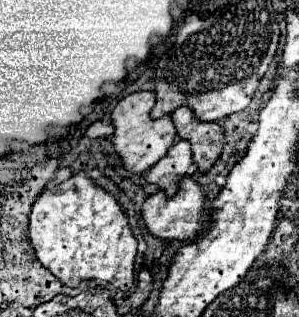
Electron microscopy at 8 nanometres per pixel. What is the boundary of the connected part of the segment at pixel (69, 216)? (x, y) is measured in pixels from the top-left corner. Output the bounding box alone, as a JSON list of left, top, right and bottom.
[28,173,136,291]

